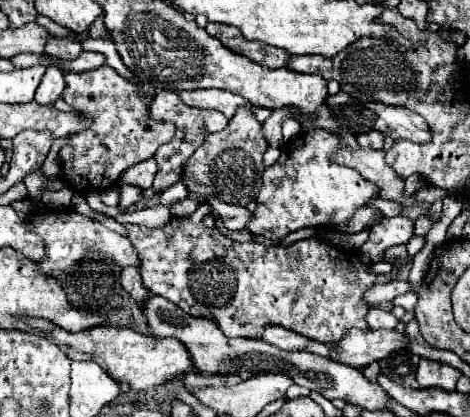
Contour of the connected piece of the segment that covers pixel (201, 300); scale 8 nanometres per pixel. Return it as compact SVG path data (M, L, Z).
M202 202L198 206L198 210L190 216L182 216L182 218L172 218L164 228L146 228L146 226L132 226L128 224L126 230L128 230L128 238L132 242L132 246L138 250L138 256L140 256L140 272L142 272L142 280L144 280L144 286L152 292L152 294L158 294L158 296L164 296L166 300L174 302L178 308L182 308L186 314L194 316L194 318L208 318L212 320L228 338L236 338L236 336L244 336L244 338L260 338L260 332L266 324L276 324L276 326L282 326L282 328L288 328L288 330L294 330L306 338L312 338L312 340L318 340L318 342L324 342L324 344L336 344L336 340L342 340L342 336L346 336L346 332L350 332L350 328L360 328L360 330L368 330L368 324L366 324L366 312L370 310L370 306L366 304L366 300L362 300L366 288L372 288L376 284L376 274L370 270L368 264L362 264L358 260L358 250L356 250L356 256L354 252L350 250L344 250L344 248L336 248L334 244L330 244L328 240L322 240L322 238L306 238L306 240L298 240L290 246L268 246L268 244L260 244L260 242L250 242L250 244L240 244L240 242L234 242L230 240L228 236L224 236L218 228L208 228L204 226L204 218L210 214L210 204Z

